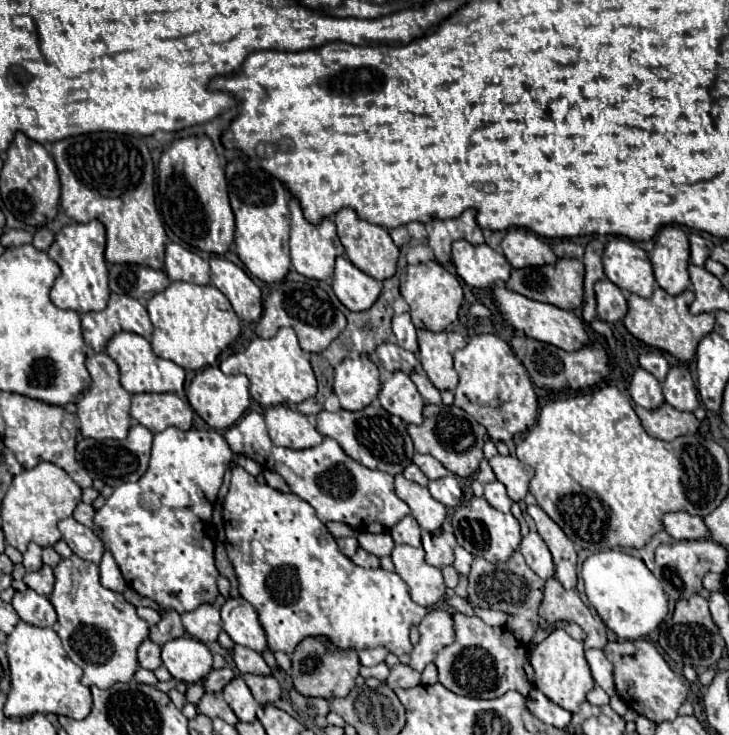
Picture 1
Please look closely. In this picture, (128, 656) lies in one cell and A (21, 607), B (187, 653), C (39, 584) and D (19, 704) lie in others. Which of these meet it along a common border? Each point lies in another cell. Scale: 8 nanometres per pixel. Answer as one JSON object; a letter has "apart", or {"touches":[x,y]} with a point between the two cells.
{"A":{"touches":[55,612]},"B":"apart","C":{"touches":[54,582]},"D":{"touches":[71,658]}}

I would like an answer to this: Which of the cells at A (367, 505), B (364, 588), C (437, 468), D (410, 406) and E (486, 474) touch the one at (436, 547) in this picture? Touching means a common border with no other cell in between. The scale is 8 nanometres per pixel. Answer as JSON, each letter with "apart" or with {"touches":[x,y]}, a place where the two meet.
{"A":"apart","B":"apart","C":"apart","D":"apart","E":"apart"}

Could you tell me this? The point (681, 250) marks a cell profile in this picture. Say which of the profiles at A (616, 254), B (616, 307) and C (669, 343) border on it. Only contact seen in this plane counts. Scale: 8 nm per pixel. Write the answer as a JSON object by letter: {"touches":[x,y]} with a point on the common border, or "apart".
{"A":{"touches":[652,269]},"B":"apart","C":{"touches":[664,290]}}

